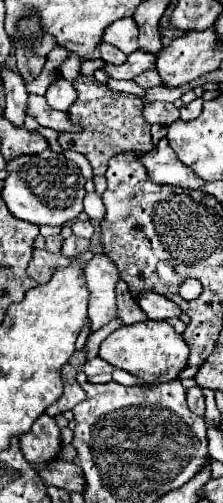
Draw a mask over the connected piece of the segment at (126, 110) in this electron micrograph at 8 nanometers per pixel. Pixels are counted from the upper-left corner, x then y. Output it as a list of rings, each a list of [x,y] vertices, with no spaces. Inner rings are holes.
[[[78,76],[74,80],[78,98],[68,110],[68,118],[80,126],[80,132],[60,132],[58,144],[64,150],[74,150],[84,154],[94,174],[104,174],[108,168],[108,160],[120,152],[148,152],[150,150],[150,124],[142,116],[144,102],[126,92],[114,92],[106,84],[96,82],[94,76]]]

